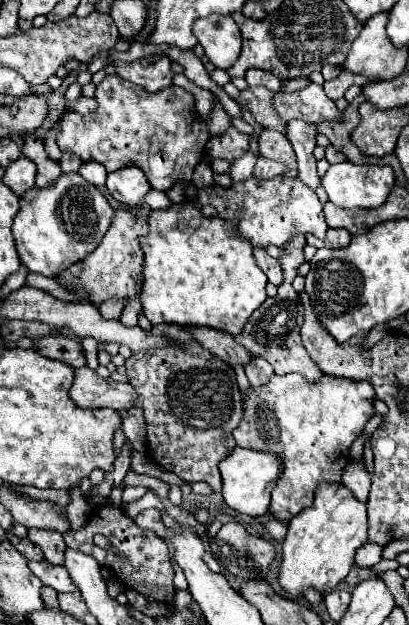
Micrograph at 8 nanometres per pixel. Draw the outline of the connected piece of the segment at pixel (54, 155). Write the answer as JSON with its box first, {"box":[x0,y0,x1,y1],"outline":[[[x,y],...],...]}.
{"box":[46,122,62,162],"outline":[[[59,122],[46,134],[46,152],[48,152],[48,156],[50,156],[52,160],[56,160],[56,162],[60,162],[60,156],[62,156],[60,148],[58,148],[58,144],[56,144],[56,128],[58,128],[58,124]]]}

